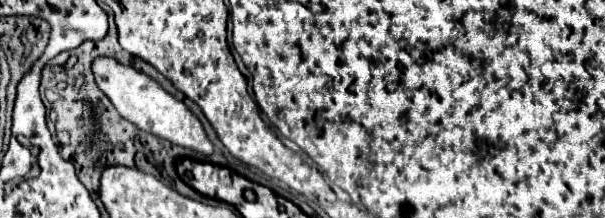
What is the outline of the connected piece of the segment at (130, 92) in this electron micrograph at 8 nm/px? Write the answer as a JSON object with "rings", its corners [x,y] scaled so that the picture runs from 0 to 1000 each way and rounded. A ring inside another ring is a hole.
{"rings":[[[160,257],[154,275],[154,349],[164,394],[164,413],[183,459],[183,477],[193,495],[193,514],[220,560],[226,587],[250,606],[263,633],[273,633],[293,670],[316,679],[332,706],[349,706],[352,661],[342,642],[339,596],[326,532],[296,459],[289,459],[283,431],[276,431],[266,385],[260,385],[250,349],[240,349],[236,330],[223,321],[220,303],[197,294],[190,266],[180,257]]]}

